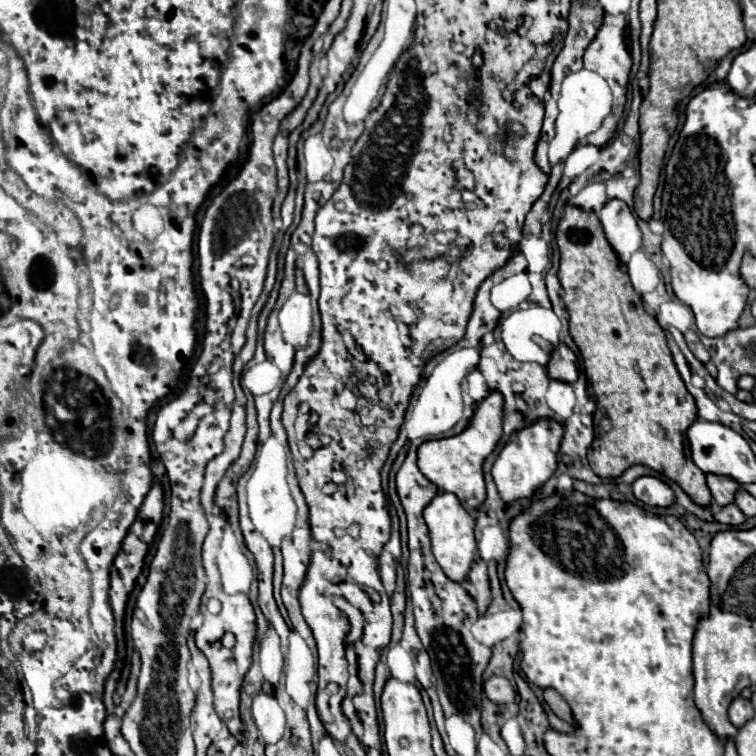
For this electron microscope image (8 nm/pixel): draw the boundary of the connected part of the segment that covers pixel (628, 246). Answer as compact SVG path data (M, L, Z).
M611 200L601 208L599 220L603 224L609 244L617 254L619 268L627 272L627 262L631 254L641 248L641 230L629 206L623 200Z

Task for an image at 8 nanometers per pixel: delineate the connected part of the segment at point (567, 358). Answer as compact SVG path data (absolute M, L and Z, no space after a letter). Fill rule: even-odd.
M559 344L551 352L551 360L547 362L547 372L549 372L549 378L553 378L553 380L573 384L577 380L577 374L579 374L575 354L565 344Z

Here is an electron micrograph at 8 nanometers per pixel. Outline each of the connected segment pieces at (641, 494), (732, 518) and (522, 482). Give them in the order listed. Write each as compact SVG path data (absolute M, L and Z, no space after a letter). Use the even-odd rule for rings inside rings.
M643 476L633 482L633 496L647 506L667 508L673 504L673 490L659 476Z
M729 504L729 508L721 508L715 512L715 520L721 524L729 524L729 526L739 526L745 522L745 514L735 506Z
M537 420L537 424L525 426L515 442L509 442L493 464L493 480L503 502L511 504L521 498L533 498L541 492L543 484L557 470L557 452L563 436L563 426L555 420Z

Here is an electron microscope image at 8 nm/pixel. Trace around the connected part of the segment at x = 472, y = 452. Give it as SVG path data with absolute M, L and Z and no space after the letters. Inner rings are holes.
M491 392L477 408L469 422L469 426L445 440L427 440L419 446L419 470L425 478L429 478L441 492L451 492L459 498L461 506L467 512L475 512L485 500L485 480L483 480L483 462L495 450L503 430L503 396L499 392Z

